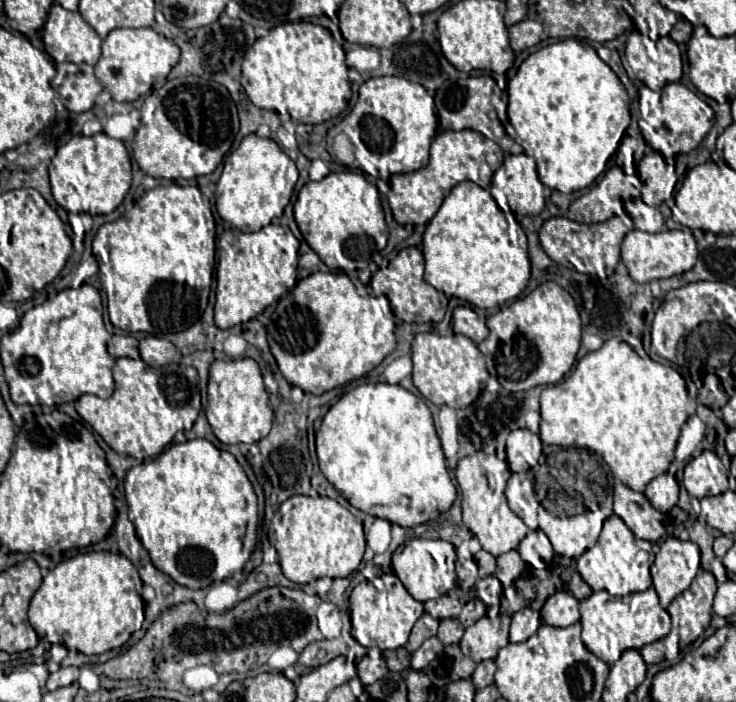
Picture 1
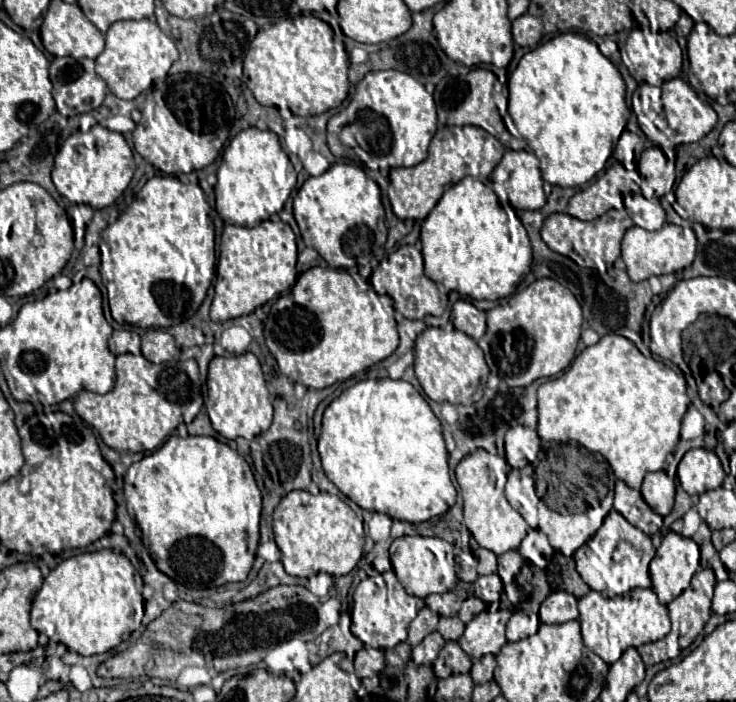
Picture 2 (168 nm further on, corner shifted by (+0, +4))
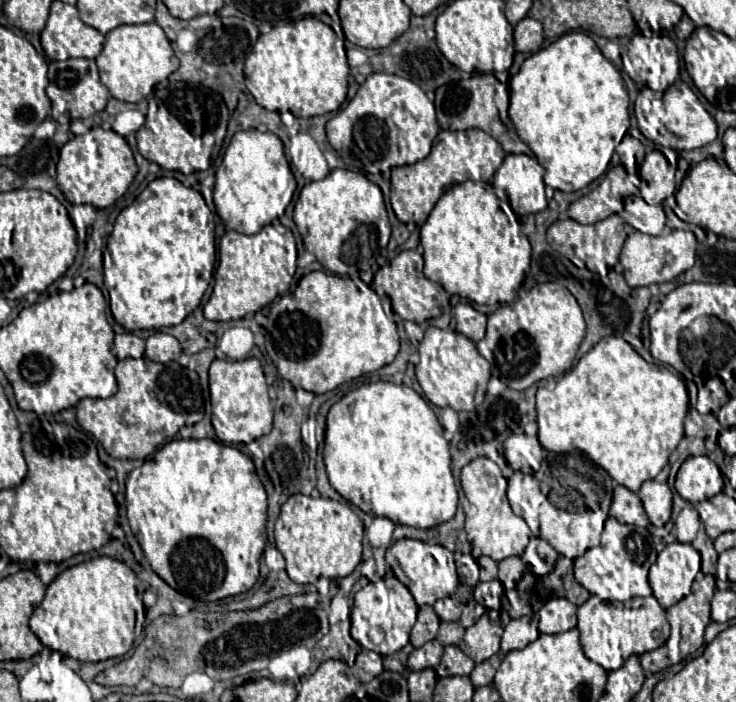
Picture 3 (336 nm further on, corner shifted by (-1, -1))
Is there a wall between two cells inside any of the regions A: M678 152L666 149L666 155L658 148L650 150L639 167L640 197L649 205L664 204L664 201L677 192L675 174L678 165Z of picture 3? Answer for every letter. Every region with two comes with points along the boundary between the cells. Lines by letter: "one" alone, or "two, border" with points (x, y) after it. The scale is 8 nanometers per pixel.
A: one

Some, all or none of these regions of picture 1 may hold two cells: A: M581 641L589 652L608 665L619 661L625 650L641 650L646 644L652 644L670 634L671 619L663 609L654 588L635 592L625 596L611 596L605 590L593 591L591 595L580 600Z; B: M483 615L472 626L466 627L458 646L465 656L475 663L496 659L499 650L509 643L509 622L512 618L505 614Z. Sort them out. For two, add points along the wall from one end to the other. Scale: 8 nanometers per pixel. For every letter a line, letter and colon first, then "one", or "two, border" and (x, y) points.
A: one
B: one

